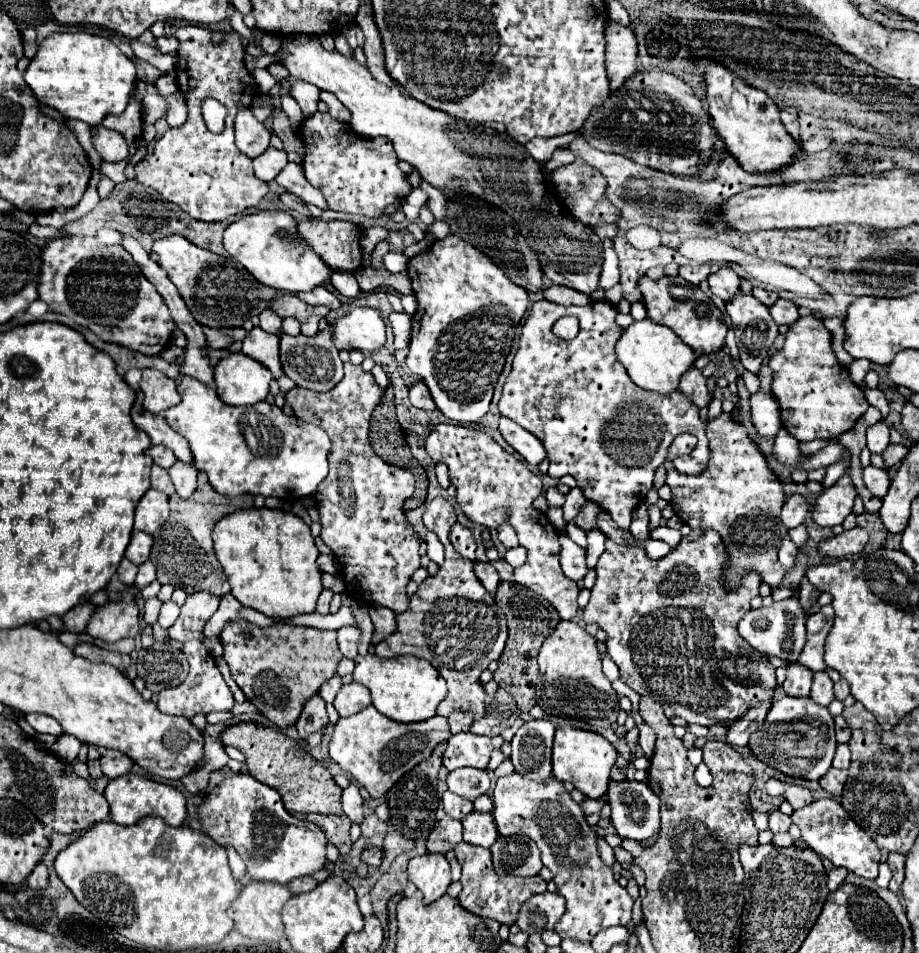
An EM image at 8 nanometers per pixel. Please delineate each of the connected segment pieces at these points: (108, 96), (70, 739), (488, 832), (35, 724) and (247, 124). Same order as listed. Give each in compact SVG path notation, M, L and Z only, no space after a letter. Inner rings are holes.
M76 32L76 34L50 34L30 60L24 74L26 84L32 88L38 102L58 110L64 118L82 120L98 126L110 114L122 114L136 88L136 66L126 58L114 42L102 36Z
M64 734L64 736L62 736L58 742L54 742L52 752L54 752L58 758L66 760L66 762L74 762L74 760L78 758L80 748L82 748L82 742L80 742L78 738Z
M470 812L466 818L462 818L462 826L464 826L464 840L474 846L490 848L498 838L498 830L492 814Z
M26 714L24 716L26 722L36 730L36 732L42 732L42 734L52 734L52 736L58 736L62 734L62 728L56 720L52 720L50 716L46 714Z
M240 108L240 112L236 112L236 146L250 158L256 158L258 154L262 154L268 148L268 140L270 140L270 132L266 130L266 126L262 122L258 122L252 116L250 108Z

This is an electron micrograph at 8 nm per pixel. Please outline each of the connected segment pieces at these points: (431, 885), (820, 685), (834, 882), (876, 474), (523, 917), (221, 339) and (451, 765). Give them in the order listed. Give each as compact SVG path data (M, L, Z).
M422 854L410 860L408 880L424 894L424 904L432 904L446 894L450 880L450 864L444 854Z
M816 672L814 674L814 682L812 682L812 692L810 692L810 698L816 702L816 704L822 704L822 706L828 706L832 700L834 700L834 682L830 680L830 676L826 672Z
M822 858L822 862L824 862L826 874L828 874L828 888L834 892L834 890L838 890L838 886L844 882L848 870L846 870L846 868L836 868L836 866L834 866L830 860L826 860L826 858Z
M869 465L862 470L862 480L874 496L878 496L878 498L886 496L886 490L890 486L890 477L887 470Z
M556 892L536 894L530 900L526 900L526 904L520 908L516 924L520 926L522 932L542 934L544 930L552 930L556 926L564 910L566 910L566 900L560 894Z
M203 326L202 330L204 334L206 334L206 338L208 338L208 346L210 346L210 348L222 350L222 348L226 348L226 346L232 344L232 338L228 338L226 334L222 334L220 330L214 330L214 328L207 326Z
M460 732L460 734L454 734L446 742L444 766L450 772L456 768L462 768L462 766L488 768L492 750L494 748L492 748L492 742L488 736L476 736L472 732Z

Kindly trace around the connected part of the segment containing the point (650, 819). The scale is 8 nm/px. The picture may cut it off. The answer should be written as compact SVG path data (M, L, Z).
M610 780L608 784L608 802L612 806L612 824L618 828L620 838L628 840L648 840L660 832L660 800L650 790L646 782L636 780Z

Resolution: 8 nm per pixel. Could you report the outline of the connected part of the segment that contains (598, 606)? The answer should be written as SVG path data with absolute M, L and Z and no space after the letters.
M692 530L664 558L652 560L640 546L622 546L606 540L606 550L596 564L596 584L584 608L584 622L598 624L608 634L608 656L618 664L620 678L638 694L662 704L668 718L680 716L702 726L732 726L750 708L772 700L776 674L768 656L756 652L740 634L738 620L750 610L750 600L758 596L760 576L744 576L736 592L724 592L720 572L724 566L724 544L712 530Z

